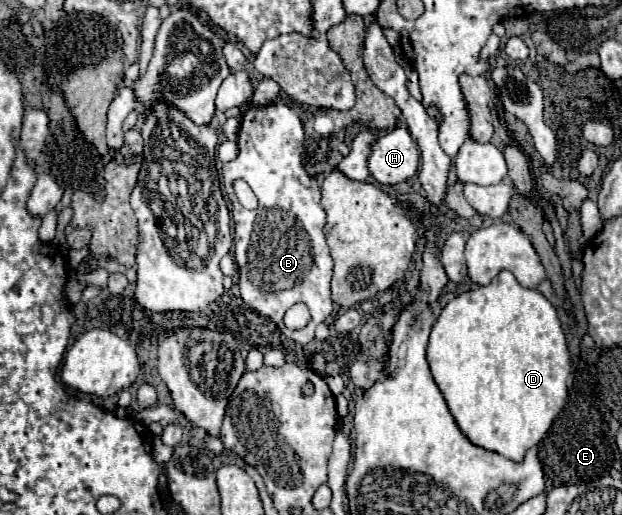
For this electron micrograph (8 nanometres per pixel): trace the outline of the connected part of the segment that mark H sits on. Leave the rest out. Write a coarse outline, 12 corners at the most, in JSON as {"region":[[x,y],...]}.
{"region":[[396,127],[372,145],[372,177],[396,185],[416,175],[418,143]]}

